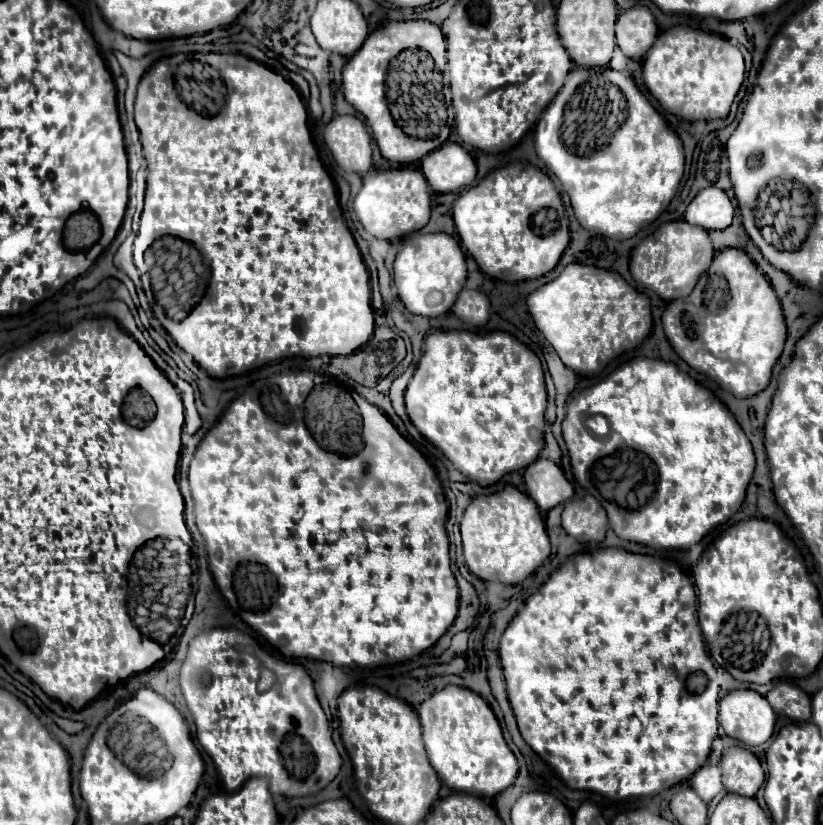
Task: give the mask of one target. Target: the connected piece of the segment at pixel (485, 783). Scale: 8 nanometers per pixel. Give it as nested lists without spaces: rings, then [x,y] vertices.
[[[446,685],[420,705],[418,715],[430,765],[450,789],[494,797],[514,783],[518,761],[504,741],[496,715],[480,695],[458,685]]]

